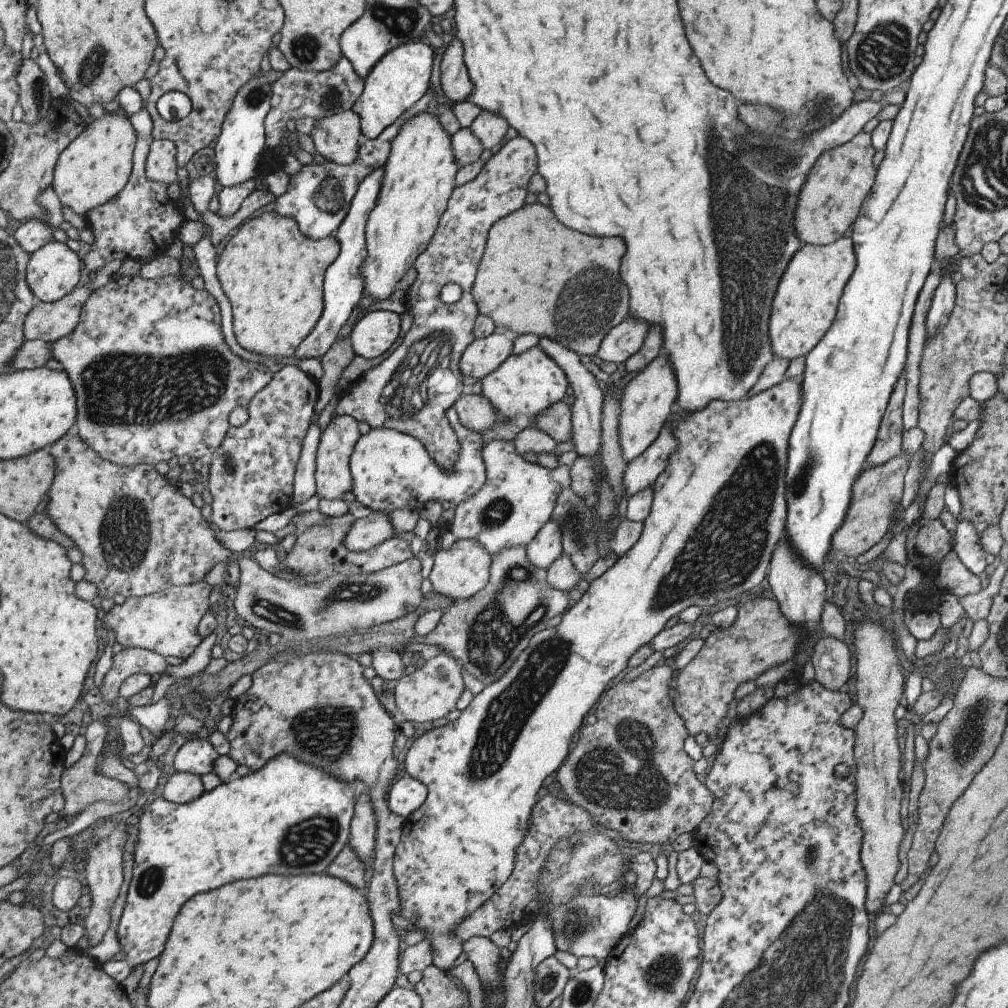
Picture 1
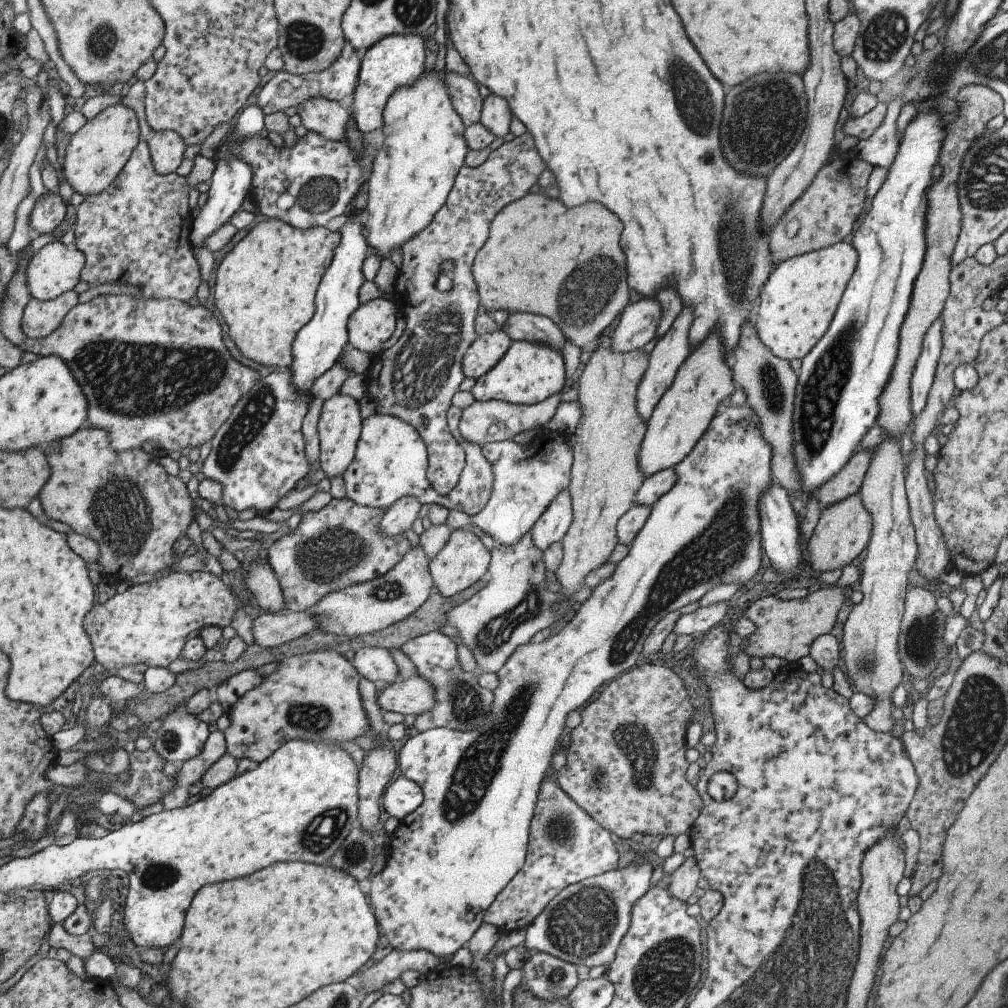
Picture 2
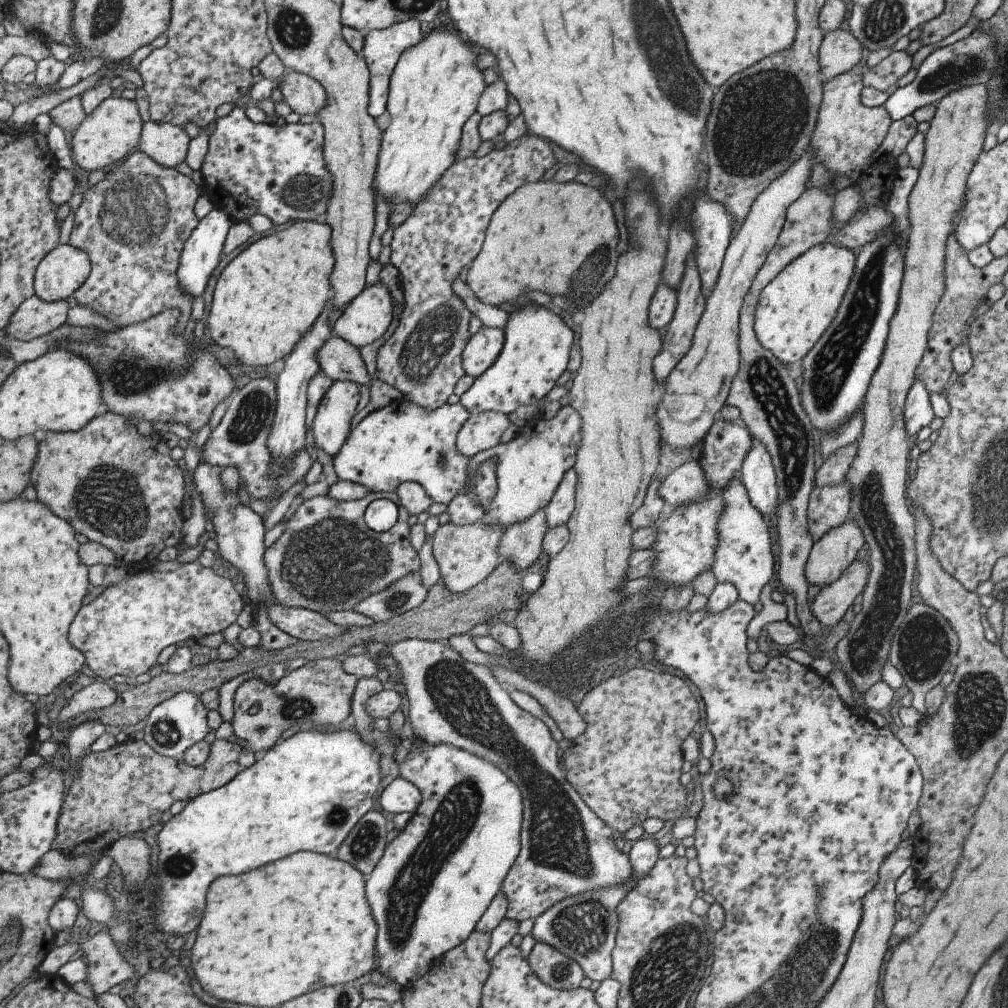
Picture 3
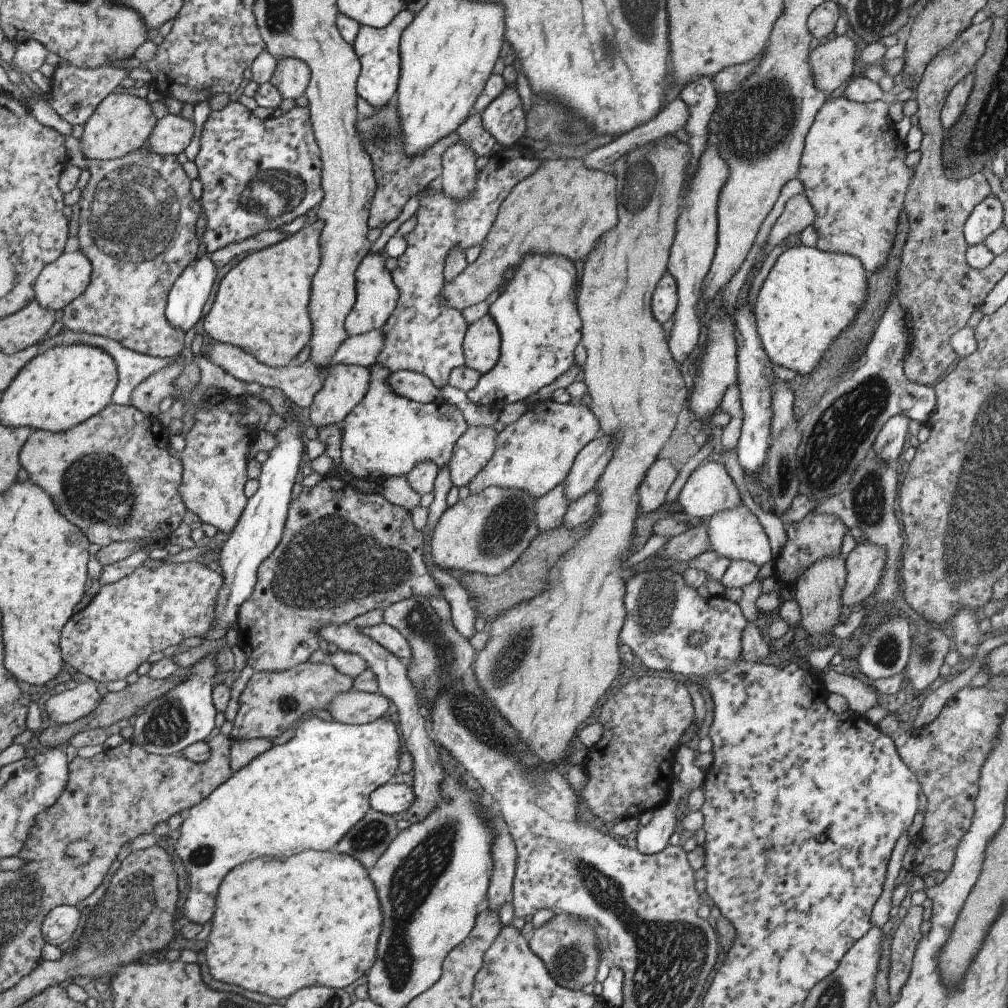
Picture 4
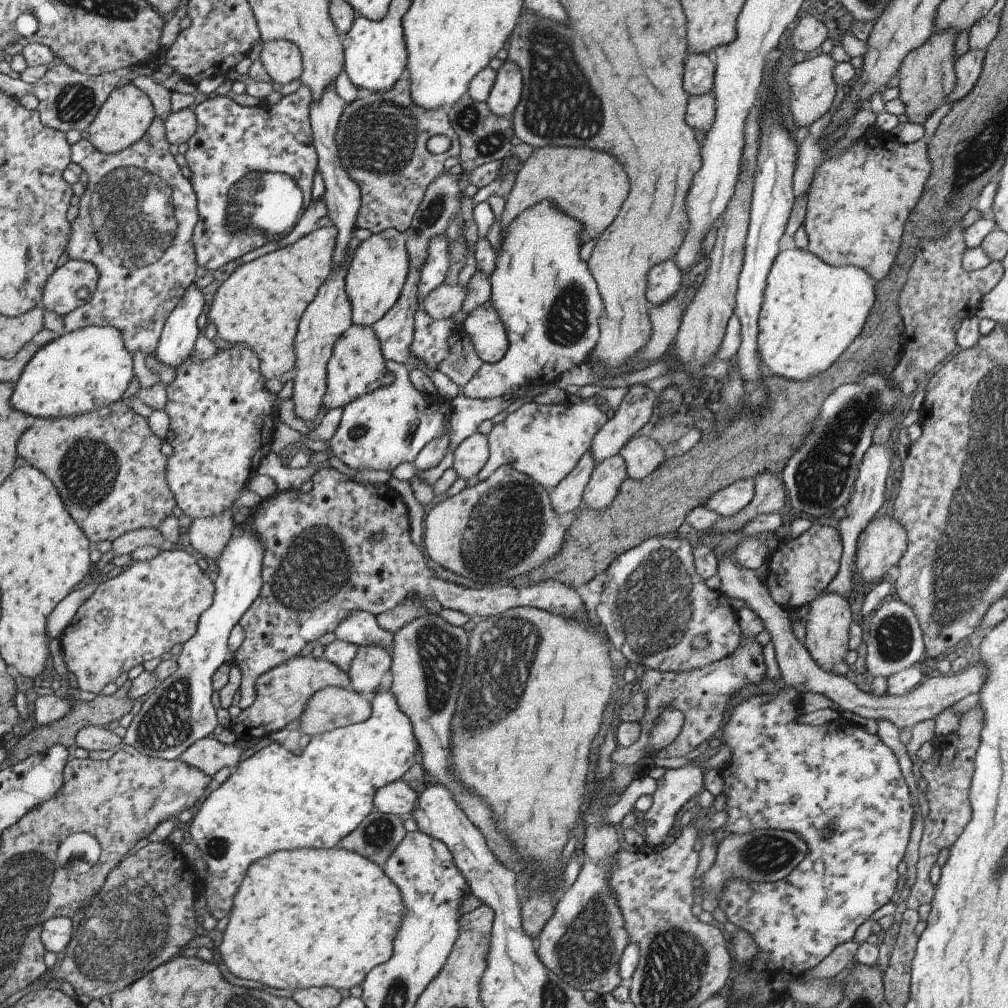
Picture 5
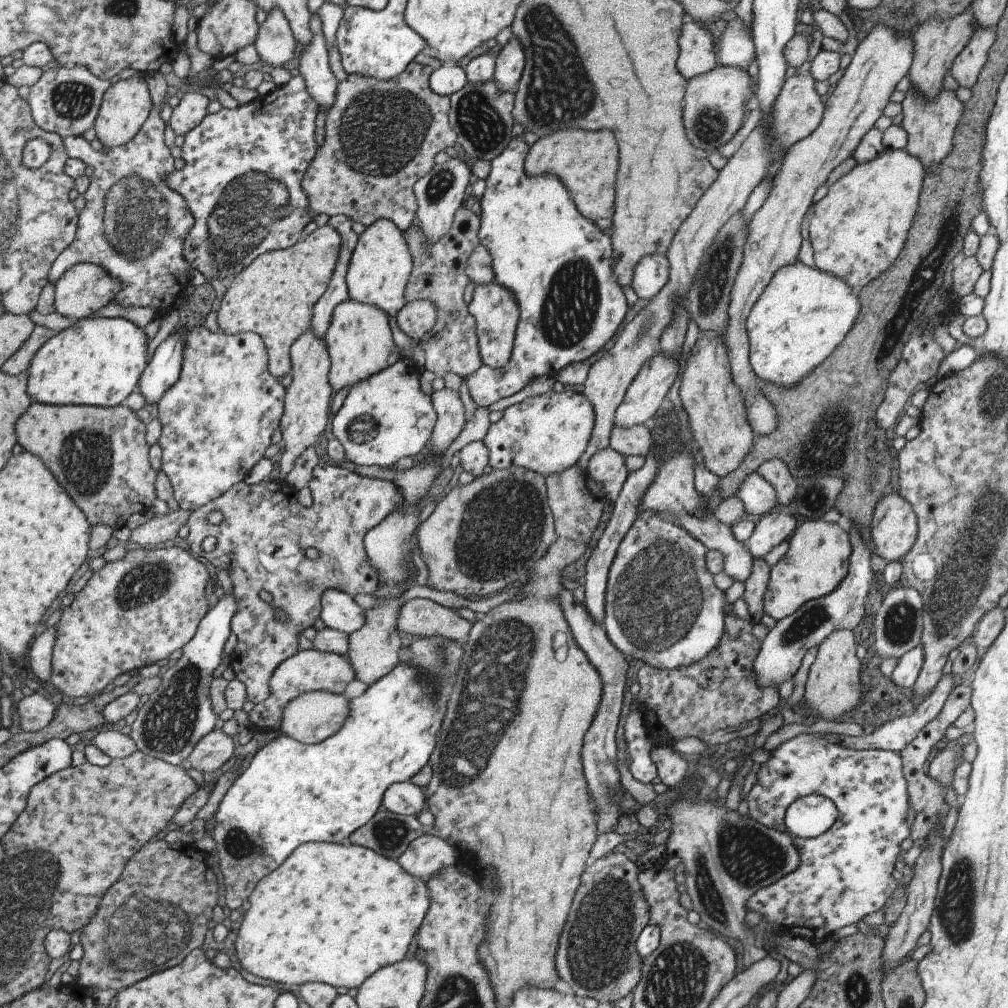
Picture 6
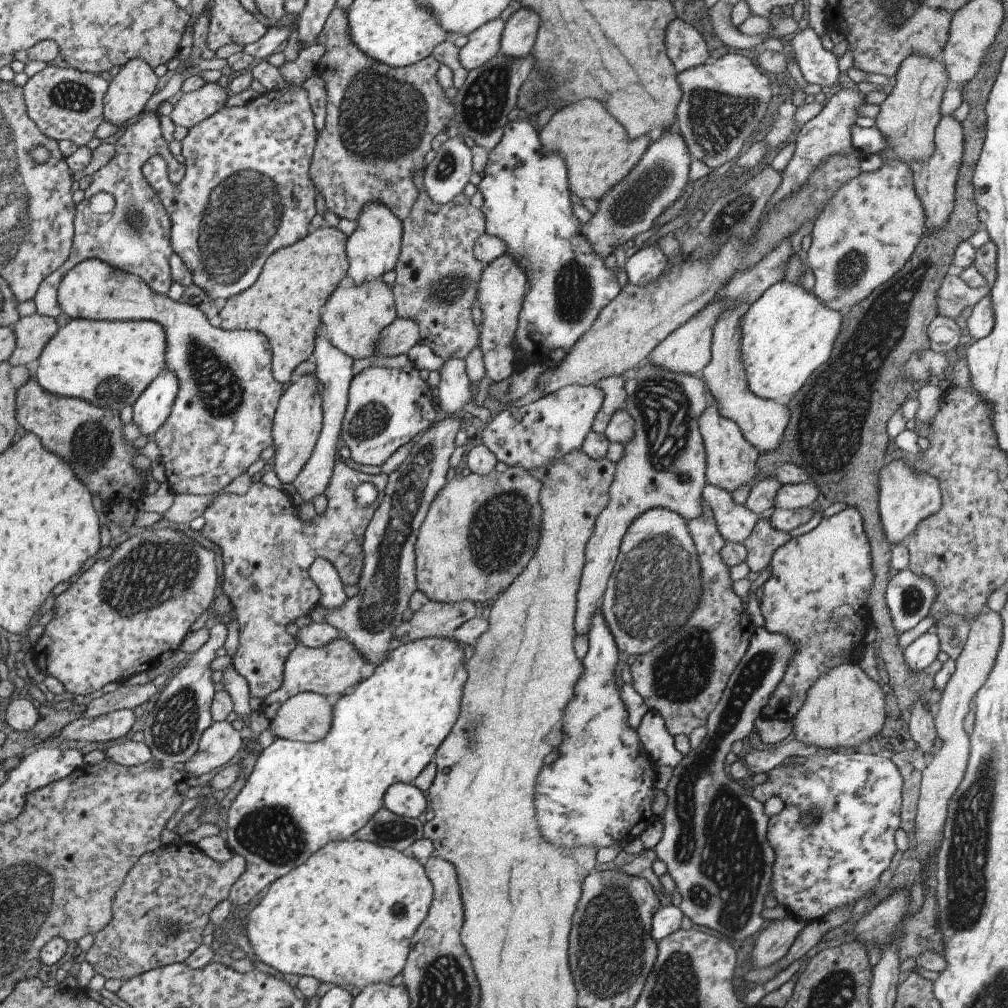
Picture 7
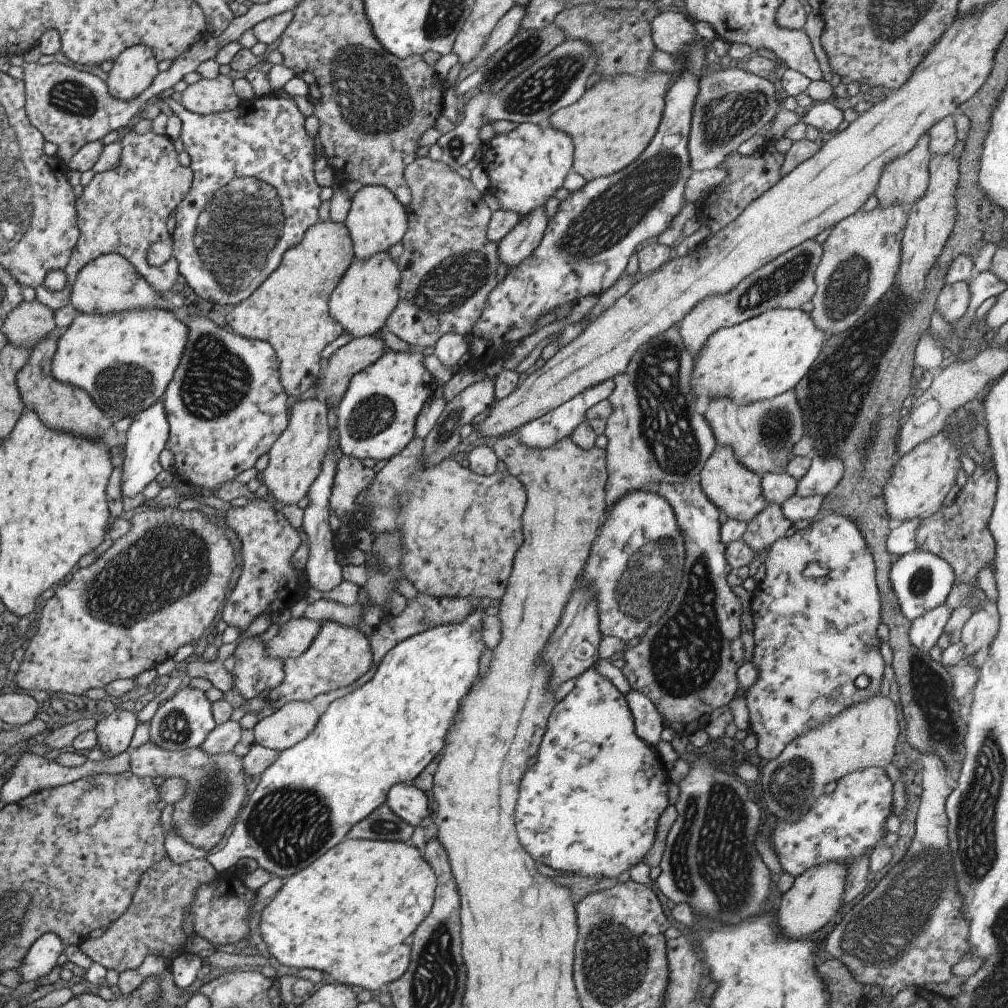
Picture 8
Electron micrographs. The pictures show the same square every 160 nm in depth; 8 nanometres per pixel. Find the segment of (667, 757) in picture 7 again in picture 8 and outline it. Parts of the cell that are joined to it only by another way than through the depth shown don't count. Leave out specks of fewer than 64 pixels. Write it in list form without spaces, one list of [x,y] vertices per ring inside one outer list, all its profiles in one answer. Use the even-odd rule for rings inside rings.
[[[629,689],[624,694],[624,699],[634,722],[635,734],[647,744],[654,746],[660,740],[659,733],[665,726],[653,703],[635,689]]]

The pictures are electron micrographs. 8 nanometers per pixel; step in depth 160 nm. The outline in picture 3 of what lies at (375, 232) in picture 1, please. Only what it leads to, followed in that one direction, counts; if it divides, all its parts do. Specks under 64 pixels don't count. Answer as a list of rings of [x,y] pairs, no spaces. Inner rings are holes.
[[[439,27],[428,33],[419,44],[407,48],[399,56],[388,83],[386,110],[389,120],[381,132],[378,164],[371,182],[371,194],[380,195],[390,207],[387,218],[397,204],[408,203],[411,209],[415,208],[443,172],[454,164],[461,130],[467,118],[476,111],[477,100],[485,87],[483,74],[475,66],[477,54],[461,40],[459,32]]]

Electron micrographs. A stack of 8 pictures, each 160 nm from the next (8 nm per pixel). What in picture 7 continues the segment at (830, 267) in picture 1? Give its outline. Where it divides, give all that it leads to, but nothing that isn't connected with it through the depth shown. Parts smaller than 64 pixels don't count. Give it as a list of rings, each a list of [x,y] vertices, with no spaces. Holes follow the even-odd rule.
[[[779,280],[771,284],[743,314],[743,324],[739,326],[741,340],[741,364],[745,370],[745,379],[749,390],[759,398],[783,401],[795,395],[817,368],[827,362],[839,330],[844,326],[844,313],[827,308],[823,302],[808,293],[801,284],[785,284]]]

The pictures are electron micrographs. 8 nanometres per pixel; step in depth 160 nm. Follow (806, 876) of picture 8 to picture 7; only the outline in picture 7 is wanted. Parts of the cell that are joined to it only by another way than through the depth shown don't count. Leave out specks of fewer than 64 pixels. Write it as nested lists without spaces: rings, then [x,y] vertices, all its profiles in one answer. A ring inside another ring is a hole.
[[[786,915],[782,920],[773,920],[757,934],[757,940],[751,950],[753,966],[769,966],[781,960],[789,951],[799,930],[808,924],[803,918]]]

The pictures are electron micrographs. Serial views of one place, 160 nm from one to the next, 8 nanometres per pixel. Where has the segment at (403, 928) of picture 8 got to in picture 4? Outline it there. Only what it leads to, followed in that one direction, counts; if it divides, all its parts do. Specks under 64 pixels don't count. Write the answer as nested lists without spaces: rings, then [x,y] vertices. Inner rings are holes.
[[[307,851],[297,854],[297,856],[289,856],[285,860],[277,860],[277,858],[257,858],[257,860],[249,860],[245,864],[234,866],[231,872],[221,880],[219,892],[215,896],[215,910],[213,910],[213,918],[211,922],[211,934],[208,934],[207,946],[205,946],[204,961],[209,966],[209,972],[215,980],[221,980],[226,984],[239,986],[249,992],[257,992],[259,994],[271,996],[271,998],[287,998],[292,992],[300,988],[312,987],[315,985],[323,985],[333,987],[335,989],[344,989],[353,984],[359,976],[363,976],[369,970],[369,967],[375,960],[375,952],[377,948],[378,936],[381,930],[381,908],[379,908],[379,900],[377,900],[377,892],[373,888],[373,883],[368,876],[368,871],[363,868],[355,858],[347,856],[347,854],[339,854],[329,851]]]

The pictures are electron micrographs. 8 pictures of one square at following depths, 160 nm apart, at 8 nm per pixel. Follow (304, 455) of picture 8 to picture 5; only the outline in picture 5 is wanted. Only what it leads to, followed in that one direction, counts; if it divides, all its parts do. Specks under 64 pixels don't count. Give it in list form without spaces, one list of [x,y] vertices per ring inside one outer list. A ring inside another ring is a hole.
[[[350,256],[341,267],[332,268],[332,272],[318,288],[315,298],[305,307],[298,320],[292,344],[295,362],[294,385],[290,399],[296,418],[303,424],[312,422],[322,414],[322,398],[326,393],[326,364],[331,356],[335,339],[338,339],[338,336],[352,323],[350,304],[344,291],[344,276],[349,261]]]

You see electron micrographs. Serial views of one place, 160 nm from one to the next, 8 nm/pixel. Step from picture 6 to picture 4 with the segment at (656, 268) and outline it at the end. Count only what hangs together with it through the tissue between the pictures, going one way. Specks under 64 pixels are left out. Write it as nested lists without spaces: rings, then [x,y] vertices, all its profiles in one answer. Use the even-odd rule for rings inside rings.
[[[663,274],[657,282],[650,298],[650,307],[659,324],[672,320],[677,308],[677,293],[674,278],[670,274]]]

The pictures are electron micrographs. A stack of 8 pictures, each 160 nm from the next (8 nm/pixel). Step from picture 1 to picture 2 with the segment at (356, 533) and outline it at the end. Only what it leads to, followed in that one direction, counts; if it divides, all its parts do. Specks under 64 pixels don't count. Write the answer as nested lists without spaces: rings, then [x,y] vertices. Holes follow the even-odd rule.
[[[403,496],[389,506],[376,523],[379,534],[383,536],[399,536],[405,534],[417,518],[421,508],[420,503],[413,496]]]

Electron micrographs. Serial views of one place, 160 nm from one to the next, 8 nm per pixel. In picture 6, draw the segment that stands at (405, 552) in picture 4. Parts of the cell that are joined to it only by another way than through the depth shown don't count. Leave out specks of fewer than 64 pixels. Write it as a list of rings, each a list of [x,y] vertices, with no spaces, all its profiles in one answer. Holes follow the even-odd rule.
[[[322,460],[313,468],[308,488],[312,502],[305,507],[297,503],[295,492],[283,480],[265,478],[254,485],[239,481],[221,496],[196,508],[186,522],[189,530],[185,540],[190,551],[199,558],[205,558],[217,570],[225,568],[231,579],[236,609],[230,620],[230,630],[237,640],[229,654],[229,666],[234,678],[240,680],[246,688],[246,700],[253,704],[269,696],[268,682],[274,668],[295,654],[301,629],[312,626],[313,620],[320,616],[320,596],[325,589],[343,591],[351,598],[357,593],[374,592],[378,578],[371,568],[362,542],[365,533],[395,510],[402,499],[391,481],[360,476],[337,464],[333,466]],[[211,510],[222,514],[222,520],[217,525],[205,521],[205,515]],[[307,549],[315,550],[318,557],[309,560],[305,555]],[[564,588],[559,596],[565,620],[569,624],[569,630],[575,634],[575,642],[579,644],[587,660],[591,660],[591,666],[597,670],[601,678],[601,696],[597,705],[591,726],[587,728],[583,736],[583,776],[586,782],[587,790],[591,794],[593,806],[595,806],[595,822],[597,834],[604,831],[613,831],[613,828],[621,815],[618,814],[618,807],[612,802],[612,792],[619,786],[619,773],[613,764],[615,759],[615,726],[619,722],[619,709],[623,704],[622,694],[625,688],[625,679],[627,677],[627,662],[622,655],[609,641],[604,629],[597,623],[594,623],[585,607],[574,602],[569,588]],[[273,608],[285,610],[289,622],[275,622],[272,616]],[[618,851],[590,860],[580,874],[580,883],[572,898],[555,952],[558,978],[568,983],[573,996],[579,1000],[587,997],[596,1000],[597,1004],[613,1004],[631,993],[640,979],[643,958],[635,946],[639,933],[648,923],[649,913],[646,896],[638,883],[638,872],[635,863]]]

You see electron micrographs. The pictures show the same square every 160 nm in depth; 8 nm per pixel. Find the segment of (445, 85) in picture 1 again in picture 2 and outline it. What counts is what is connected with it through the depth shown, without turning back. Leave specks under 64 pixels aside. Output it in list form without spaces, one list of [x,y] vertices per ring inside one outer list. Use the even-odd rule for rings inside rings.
[[[452,71],[445,72],[446,89],[454,109],[459,113],[462,125],[468,127],[480,119],[481,96],[475,82],[470,77],[460,76]]]

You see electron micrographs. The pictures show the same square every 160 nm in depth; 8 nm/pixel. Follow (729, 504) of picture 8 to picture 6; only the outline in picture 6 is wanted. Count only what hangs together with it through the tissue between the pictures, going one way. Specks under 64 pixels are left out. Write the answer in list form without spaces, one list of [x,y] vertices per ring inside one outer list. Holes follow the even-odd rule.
[[[719,334],[713,340],[696,340],[685,360],[678,387],[679,400],[702,456],[702,465],[719,479],[742,463],[754,442],[754,434],[744,416],[741,392],[730,375],[729,361]]]

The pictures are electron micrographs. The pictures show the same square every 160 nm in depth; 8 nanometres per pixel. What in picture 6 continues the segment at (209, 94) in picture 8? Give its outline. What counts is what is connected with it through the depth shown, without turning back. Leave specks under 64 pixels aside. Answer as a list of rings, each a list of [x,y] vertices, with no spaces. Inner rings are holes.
[[[199,91],[187,92],[181,96],[178,104],[172,109],[167,124],[176,135],[184,135],[207,114],[207,97]]]

